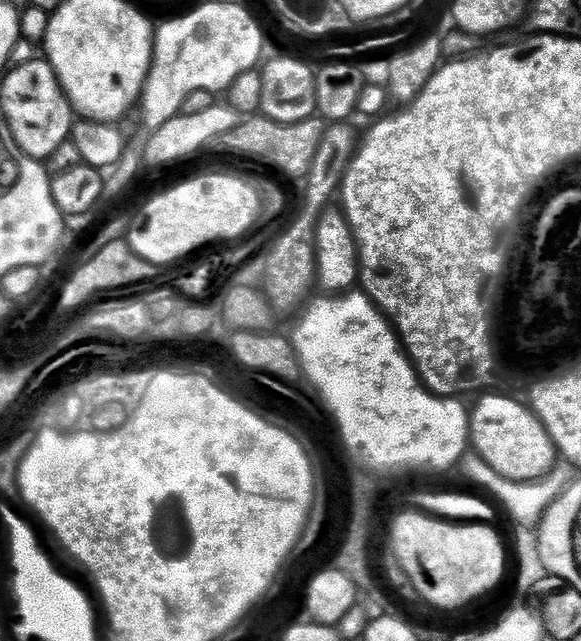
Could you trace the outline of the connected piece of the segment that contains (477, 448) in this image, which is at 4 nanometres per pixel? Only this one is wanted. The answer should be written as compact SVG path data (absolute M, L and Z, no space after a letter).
M484 394L484 397L476 404L476 409L473 407L470 412L470 444L474 449L476 455L480 456L486 463L491 466L498 475L504 476L505 479L515 482L535 482L541 481L552 472L554 465L558 460L558 453L556 446L553 444L550 434L544 429L544 423L542 423L536 416L536 413L532 411L531 407L527 403L519 404L516 400L511 400L508 396L488 396L492 394Z

